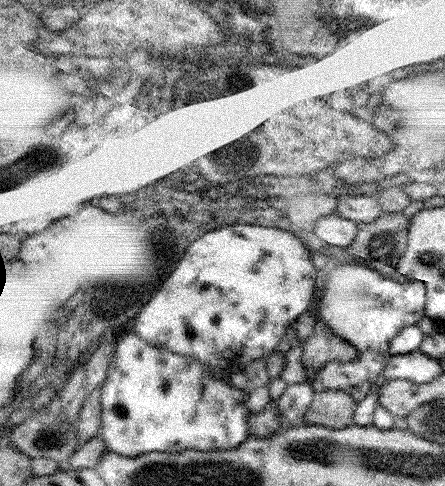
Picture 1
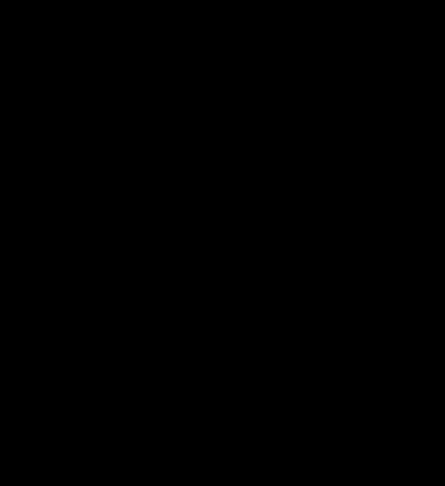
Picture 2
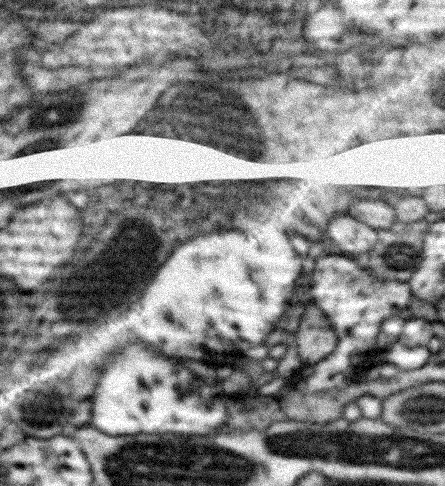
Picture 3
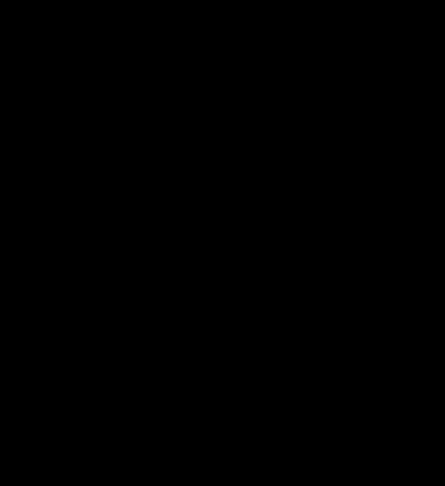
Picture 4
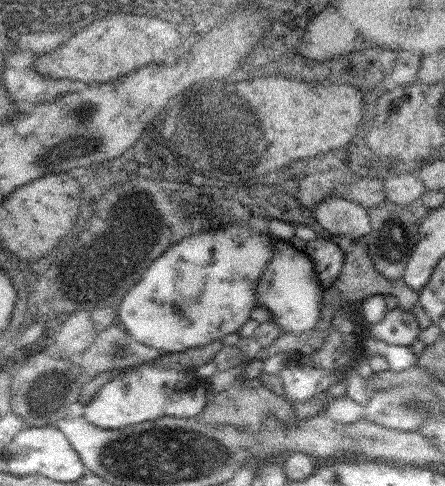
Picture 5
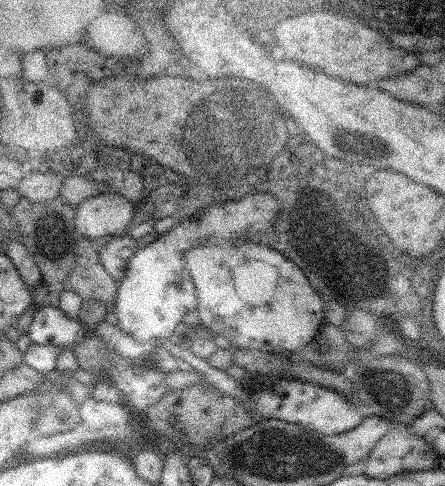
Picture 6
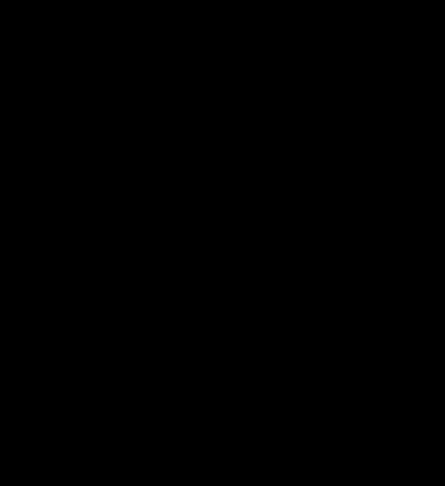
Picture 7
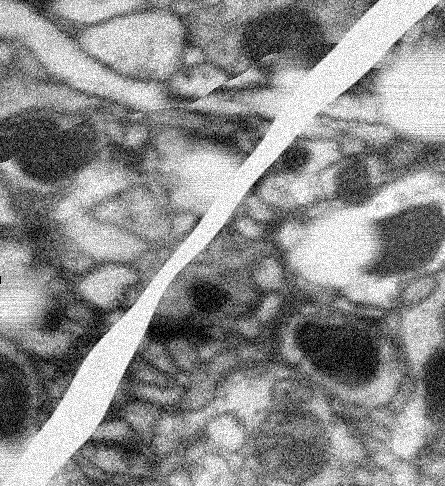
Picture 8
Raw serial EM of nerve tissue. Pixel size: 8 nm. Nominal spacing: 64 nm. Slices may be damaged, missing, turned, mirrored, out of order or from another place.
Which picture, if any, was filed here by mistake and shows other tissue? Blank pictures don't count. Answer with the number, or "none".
8

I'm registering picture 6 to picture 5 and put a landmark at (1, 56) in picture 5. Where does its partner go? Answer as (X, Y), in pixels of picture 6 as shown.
(443, 56)

